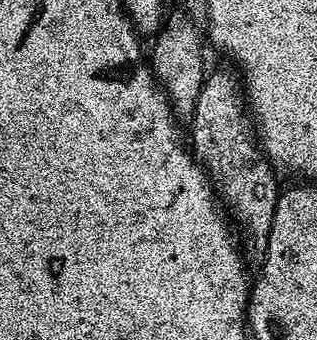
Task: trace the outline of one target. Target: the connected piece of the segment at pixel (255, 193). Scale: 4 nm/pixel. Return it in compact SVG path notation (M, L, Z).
M234 70L231 71L215 71L212 75L210 72L204 78L195 112L189 120L189 147L237 227L239 222L238 230L241 235L243 230L252 253L255 257L262 257L267 252L267 238L273 225L273 213L279 200L281 183L275 180L276 168L264 156L257 142L257 131L253 126L253 116L240 76Z

